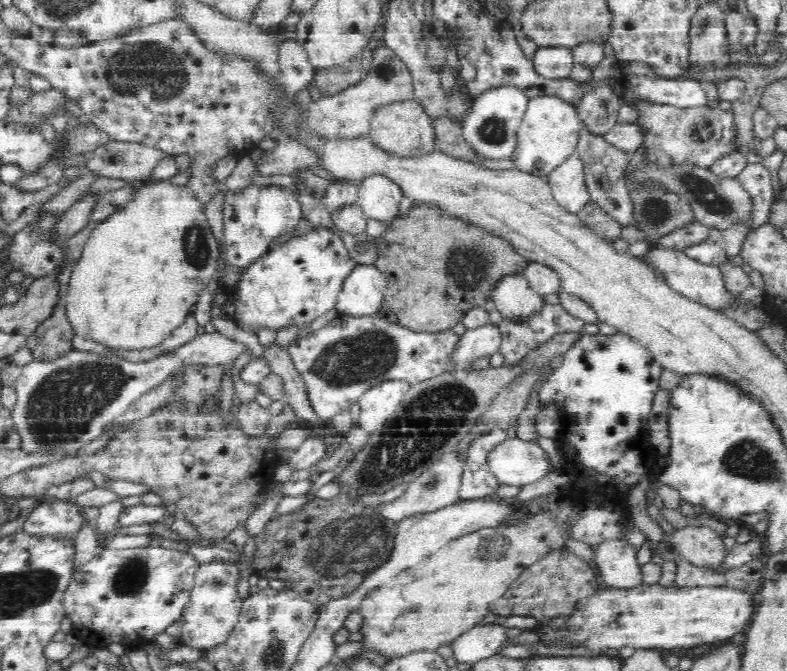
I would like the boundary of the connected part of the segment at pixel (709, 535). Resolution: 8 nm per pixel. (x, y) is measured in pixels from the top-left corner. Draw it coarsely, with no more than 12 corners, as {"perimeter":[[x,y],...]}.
{"perimeter":[[707,526],[669,535],[680,556],[716,567],[727,556],[722,537]]}

